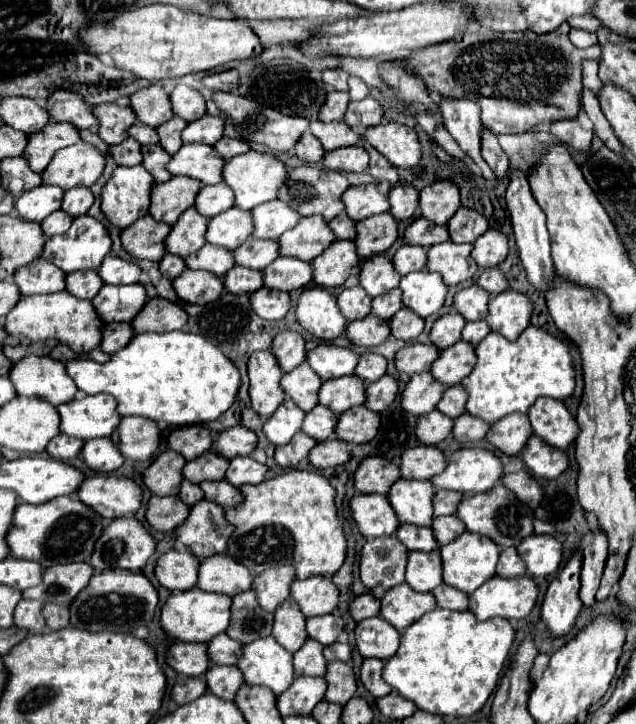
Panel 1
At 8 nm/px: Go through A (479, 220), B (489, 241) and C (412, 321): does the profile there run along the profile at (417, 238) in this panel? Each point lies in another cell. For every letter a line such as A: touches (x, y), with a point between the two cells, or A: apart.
A: touches (448, 232)
B: apart
C: apart

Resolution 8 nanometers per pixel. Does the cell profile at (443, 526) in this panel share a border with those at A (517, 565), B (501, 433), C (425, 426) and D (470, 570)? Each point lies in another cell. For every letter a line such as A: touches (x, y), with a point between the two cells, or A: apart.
A: apart
B: apart
C: apart
D: touches (453, 539)

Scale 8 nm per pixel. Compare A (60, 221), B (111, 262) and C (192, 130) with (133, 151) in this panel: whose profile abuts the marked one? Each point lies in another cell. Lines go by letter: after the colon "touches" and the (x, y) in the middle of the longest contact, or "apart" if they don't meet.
A: apart
B: apart
C: apart

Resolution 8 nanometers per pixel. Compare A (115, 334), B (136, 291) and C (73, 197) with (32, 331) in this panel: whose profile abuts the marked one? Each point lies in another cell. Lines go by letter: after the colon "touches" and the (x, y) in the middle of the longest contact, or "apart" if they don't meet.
A: touches (101, 335)
B: touches (97, 312)
C: apart

